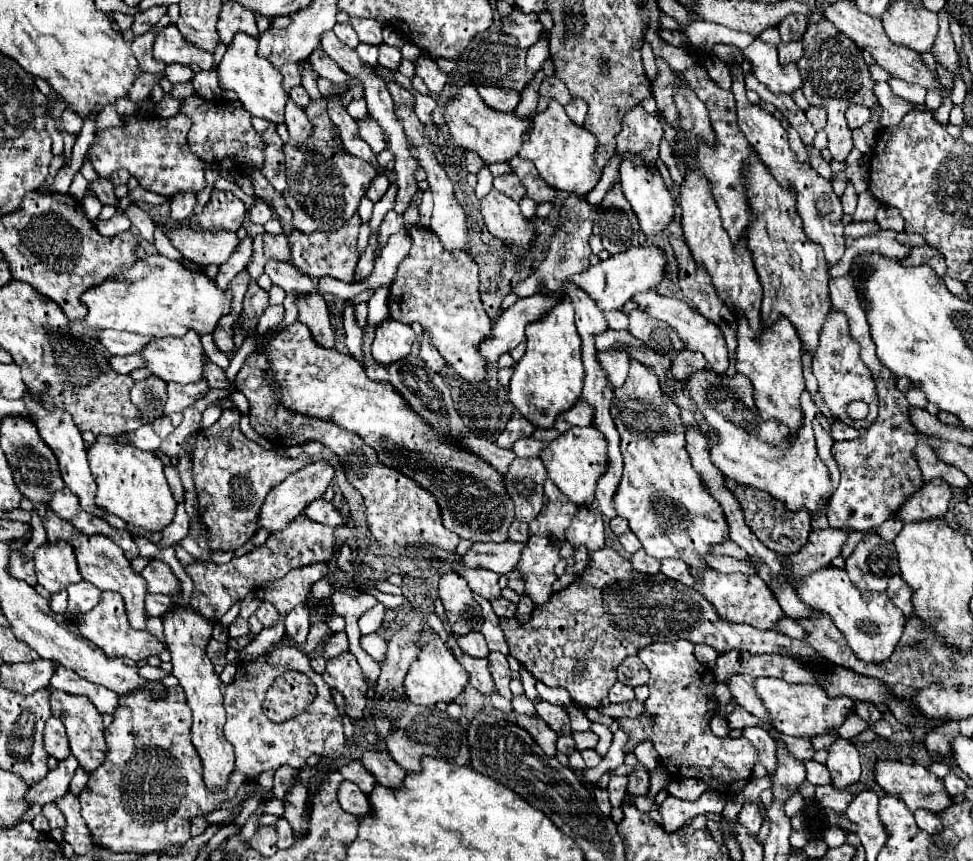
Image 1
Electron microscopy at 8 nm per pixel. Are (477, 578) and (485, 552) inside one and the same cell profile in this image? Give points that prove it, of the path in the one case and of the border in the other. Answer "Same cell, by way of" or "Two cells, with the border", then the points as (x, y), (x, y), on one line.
Two cells, with the border (461, 556), (459, 562), (462, 565), (465, 565), (469, 568), (482, 568), (487, 569), (488, 571), (494, 571), (494, 573), (498, 573), (499, 576)

